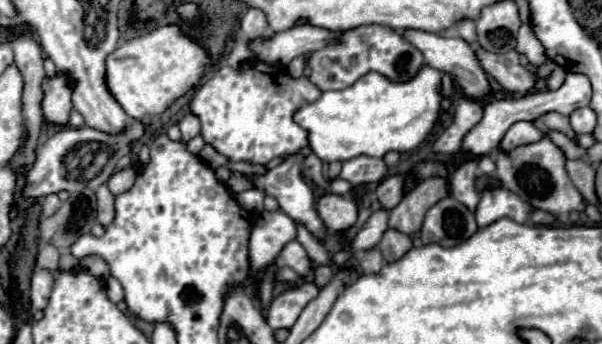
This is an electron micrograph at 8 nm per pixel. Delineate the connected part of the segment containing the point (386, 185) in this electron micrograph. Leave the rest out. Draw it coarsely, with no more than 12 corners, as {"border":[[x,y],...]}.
{"border":[[402,175],[386,177],[376,189],[388,211],[404,197]]}

